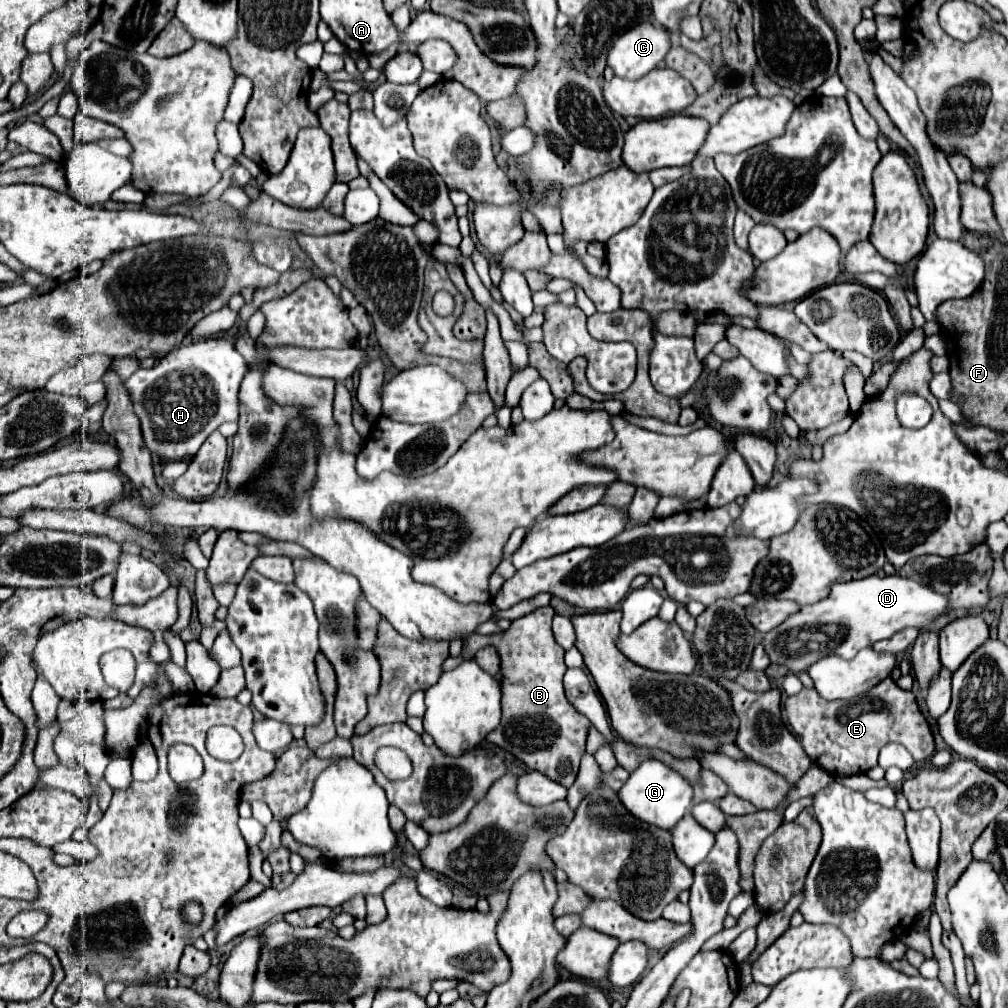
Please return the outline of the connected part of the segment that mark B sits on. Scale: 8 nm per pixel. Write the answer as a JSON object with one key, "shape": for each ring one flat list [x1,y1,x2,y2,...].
{"shape":[[540,607,540,609,536,609,536,611,532,611,532,613,528,613,528,615,524,615,524,617,520,617,520,619,516,619,516,621,512,621,512,625,510,625,510,629,508,631,502,631,502,633,494,633,494,635,484,635,484,637,478,637,478,639,482,639,482,645,494,645,496,647,496,651,498,651,498,655,500,655,500,689,502,689,502,719,500,719,500,725,498,725,498,729,494,729,494,731,490,731,488,733,488,737,486,737,486,741,488,743,492,743,492,745,498,745,498,747,502,747,502,749,506,749,506,751,510,751,516,759,520,759,522,763,526,763,528,767,532,767,532,769,536,769,536,771,540,771,540,773,544,773,544,775,548,775,548,777,552,777,554,781,558,781,558,783,562,783,564,787,570,787,572,783,574,783,574,779,576,779,576,775,578,775,578,769,580,769,580,759,582,759,582,755,586,753,586,739,588,739,588,729,590,729,590,721,584,717,584,715,580,715,570,703,568,703,568,699,566,699,566,695,564,695,564,689,562,689,562,677,564,677,564,673,566,673,566,665,564,665,564,649,554,641,554,635,552,635,552,627,550,627,550,623,552,623,552,615,554,615,554,609,552,607]]}

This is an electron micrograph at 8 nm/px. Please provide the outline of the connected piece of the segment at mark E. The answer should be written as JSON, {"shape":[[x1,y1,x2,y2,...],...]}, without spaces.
{"shape":[[892,677,852,701,824,701,816,689,804,687,798,695,786,699,784,709,788,725,806,755,834,777,860,775,876,767,878,753,886,743,904,745,916,761,924,761,934,753,930,725,920,713,914,693,900,689]]}

